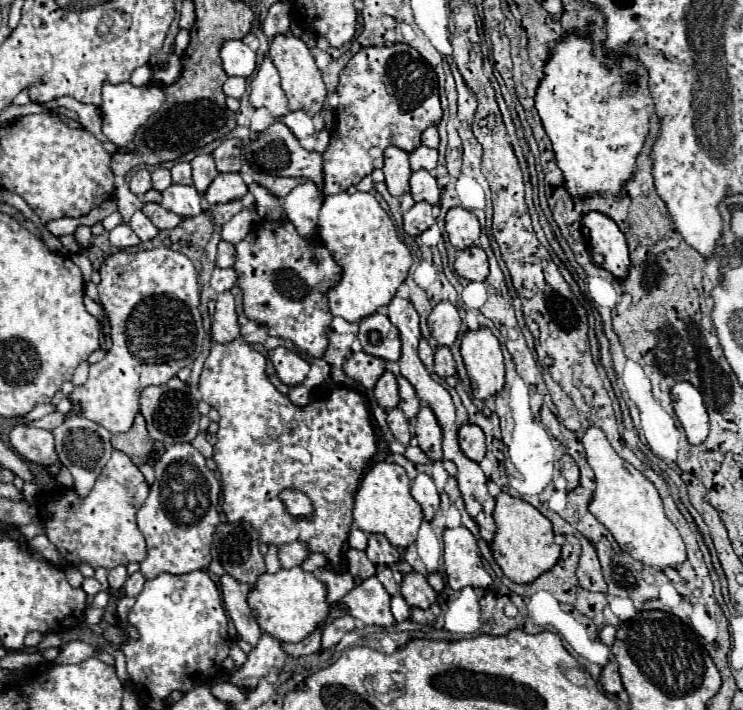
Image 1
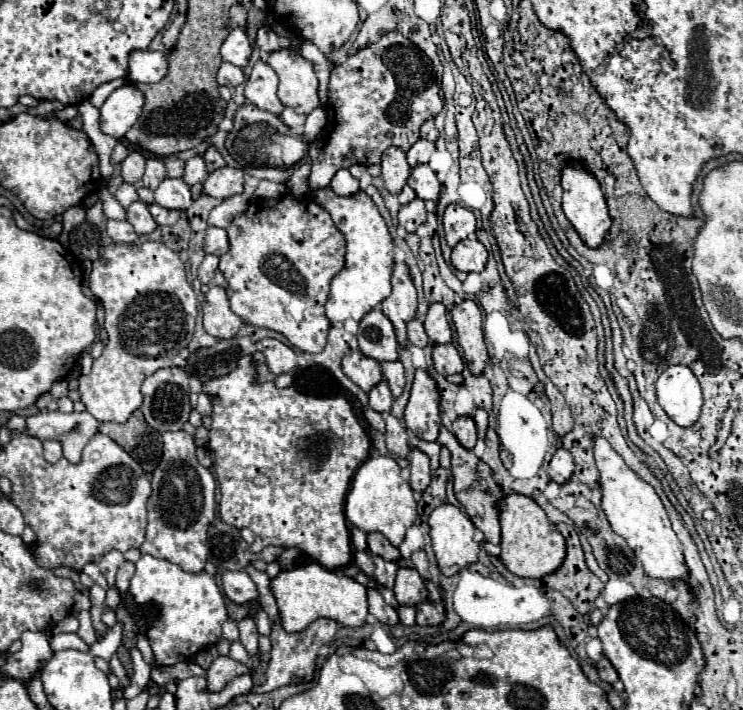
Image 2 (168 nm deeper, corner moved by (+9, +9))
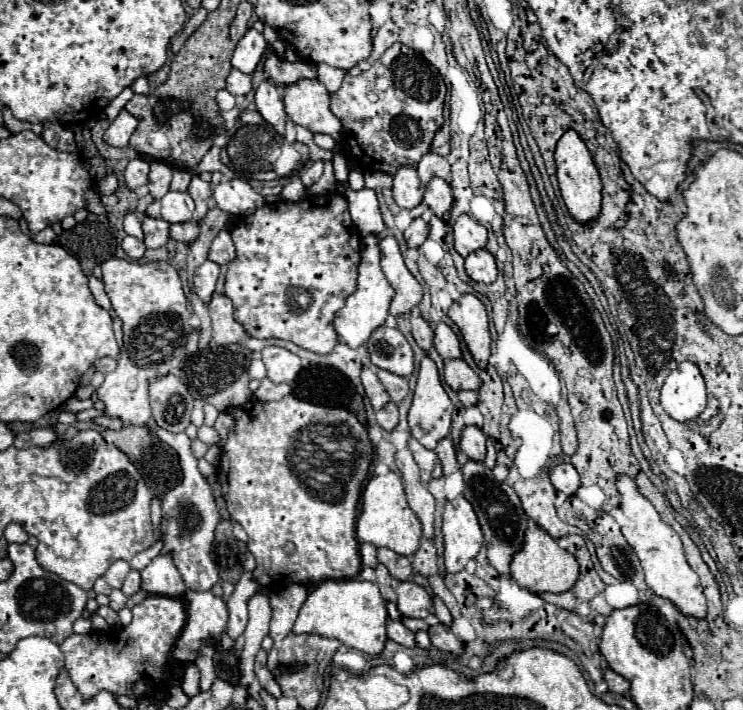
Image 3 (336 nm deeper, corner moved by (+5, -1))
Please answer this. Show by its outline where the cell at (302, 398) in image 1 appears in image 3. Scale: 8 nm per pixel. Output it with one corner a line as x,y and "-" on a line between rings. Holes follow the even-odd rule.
263,378
259,390
253,392
253,398
257,398
257,400
281,400
287,394
291,394
289,384
273,384
269,378

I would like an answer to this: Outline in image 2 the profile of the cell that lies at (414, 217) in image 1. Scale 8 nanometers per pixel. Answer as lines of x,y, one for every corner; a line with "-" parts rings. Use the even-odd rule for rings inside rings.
415,198
413,202
401,206
399,210
399,226
405,230
405,232
415,232
427,218
427,212
425,212
425,202
421,198

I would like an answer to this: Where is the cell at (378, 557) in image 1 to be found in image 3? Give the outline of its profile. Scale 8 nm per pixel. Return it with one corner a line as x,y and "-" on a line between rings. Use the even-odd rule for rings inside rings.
379,548
377,550
377,560
387,566
389,574
393,578
409,580
409,576
411,576
411,562
405,556
399,556
393,550
389,550
389,548

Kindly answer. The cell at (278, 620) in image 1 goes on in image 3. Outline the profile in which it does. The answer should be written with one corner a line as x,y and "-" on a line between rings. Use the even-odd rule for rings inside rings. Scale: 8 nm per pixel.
357,578
323,580
309,592
307,600
303,602
293,632
337,638
341,644
373,656
383,650
383,644
387,640
385,620
387,620
385,600
375,582
363,582

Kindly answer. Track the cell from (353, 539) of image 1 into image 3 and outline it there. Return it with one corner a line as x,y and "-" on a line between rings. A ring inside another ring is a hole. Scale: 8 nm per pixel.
363,542
361,548
359,548
359,552
361,552
361,560
363,560
365,566
369,566
369,568
375,568
377,566
377,558
375,558
377,556
377,548
373,544

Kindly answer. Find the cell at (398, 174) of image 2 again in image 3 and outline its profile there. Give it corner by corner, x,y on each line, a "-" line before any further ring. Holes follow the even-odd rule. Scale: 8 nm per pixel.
401,166
393,176
393,198
399,208
415,208
423,200
425,186
413,166

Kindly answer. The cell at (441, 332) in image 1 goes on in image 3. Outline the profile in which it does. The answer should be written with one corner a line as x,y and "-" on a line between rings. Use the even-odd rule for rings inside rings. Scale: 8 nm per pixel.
445,322
437,324
433,344
435,344
435,350
439,352
439,356
443,360
447,360
447,358
461,358
459,338
457,338
457,334

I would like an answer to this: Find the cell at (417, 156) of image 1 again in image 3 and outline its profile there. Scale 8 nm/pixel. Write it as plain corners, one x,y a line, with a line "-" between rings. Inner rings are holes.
425,154
421,158
421,162
417,164
417,174
419,174
419,180
423,184
427,184
433,176
439,176
439,178
449,178
449,164
443,156
437,156
437,154

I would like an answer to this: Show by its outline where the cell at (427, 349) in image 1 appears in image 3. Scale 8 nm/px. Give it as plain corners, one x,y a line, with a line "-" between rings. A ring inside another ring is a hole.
411,316
411,334
425,352
433,346
433,330
421,316

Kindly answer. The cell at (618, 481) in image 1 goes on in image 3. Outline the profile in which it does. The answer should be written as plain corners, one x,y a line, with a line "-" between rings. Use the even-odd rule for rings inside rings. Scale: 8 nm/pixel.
619,474
615,484
617,484
617,492
621,494
619,508
627,516
627,526
623,526
621,532
623,532
625,540
631,544
631,548
635,550
635,554
641,562
647,586
657,596
667,598
675,606
679,606
679,610
683,614
689,614
689,616
695,616
695,618
705,618
707,604
705,604
703,588
699,584
699,576
689,568
689,564
685,560
681,538
675,534
675,530
671,526
667,526
661,520
661,516
653,508
653,504
645,496
641,496
633,478
629,478
627,474

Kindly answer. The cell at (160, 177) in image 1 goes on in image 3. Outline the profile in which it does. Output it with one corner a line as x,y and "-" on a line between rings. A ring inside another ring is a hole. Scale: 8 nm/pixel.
153,160
151,162
151,172
149,172
149,192
155,200
161,200
167,192
169,192
169,184
171,184
171,174
173,174
173,168
167,166
165,162
159,162
159,160

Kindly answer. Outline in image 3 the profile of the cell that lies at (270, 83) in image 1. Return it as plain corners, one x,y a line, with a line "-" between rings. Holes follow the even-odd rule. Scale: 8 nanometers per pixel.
263,80
255,90
255,108
281,136
285,134
285,110
283,98
279,96
279,88
271,80

